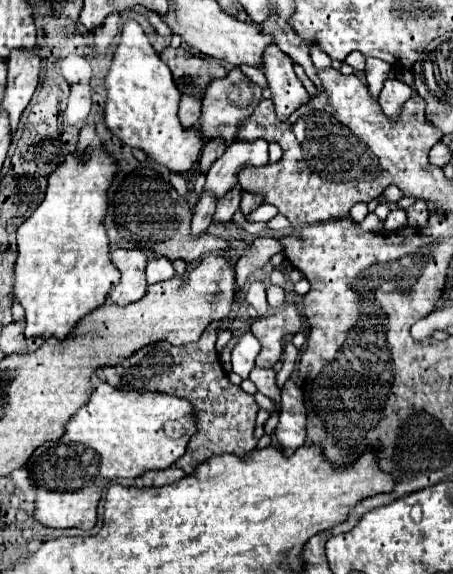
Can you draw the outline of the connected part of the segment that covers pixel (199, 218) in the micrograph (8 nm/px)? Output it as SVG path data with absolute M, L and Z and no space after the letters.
M202 195L194 207L194 219L192 219L192 233L204 233L210 223L212 223L212 215L216 211L216 199L212 199L212 195Z

